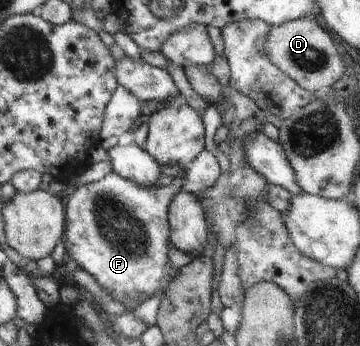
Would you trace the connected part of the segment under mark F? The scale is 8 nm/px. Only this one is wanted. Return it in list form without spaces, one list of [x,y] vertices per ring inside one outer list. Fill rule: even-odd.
[[[112,171],[101,180],[83,184],[73,196],[68,197],[66,234],[63,238],[65,250],[75,258],[82,270],[93,276],[104,295],[111,296],[121,304],[137,298],[141,304],[157,291],[163,294],[171,280],[177,276],[179,269],[173,268],[171,260],[167,260],[167,256],[171,256],[171,250],[175,249],[169,240],[167,207],[171,198],[180,191],[179,184],[181,180],[177,180],[175,176],[173,185],[147,188],[146,185],[125,180]]]

